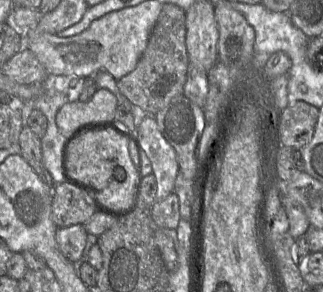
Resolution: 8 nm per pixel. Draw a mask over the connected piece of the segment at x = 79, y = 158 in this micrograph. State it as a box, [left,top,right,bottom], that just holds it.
[65,129,137,211]

